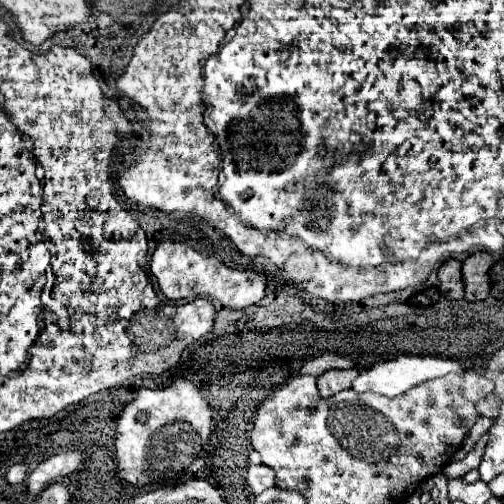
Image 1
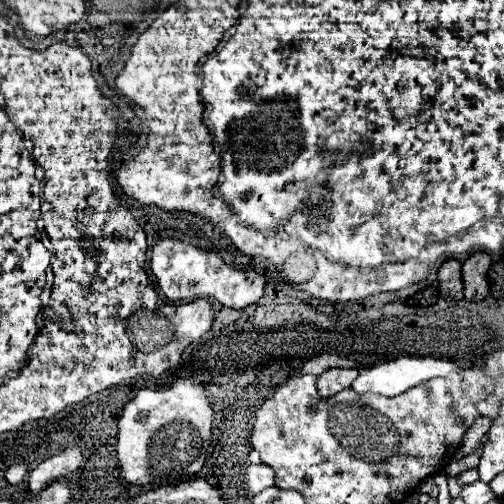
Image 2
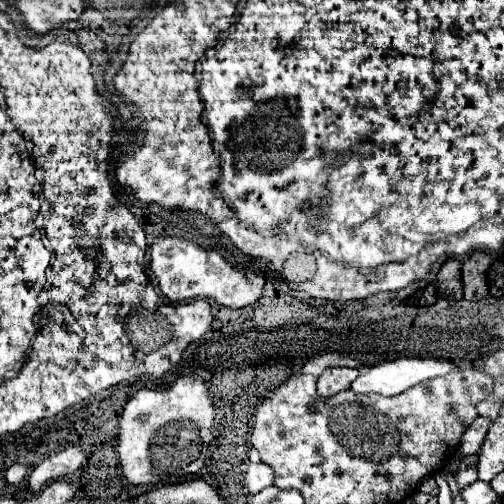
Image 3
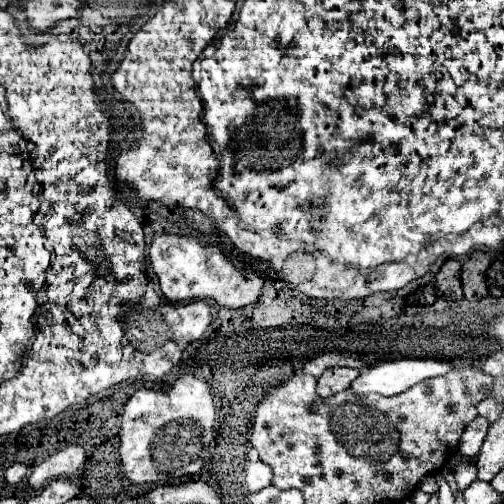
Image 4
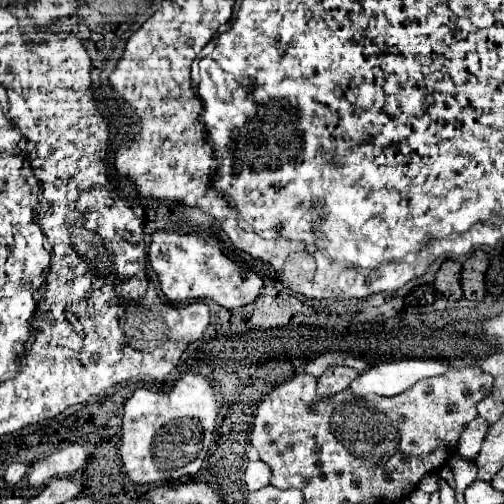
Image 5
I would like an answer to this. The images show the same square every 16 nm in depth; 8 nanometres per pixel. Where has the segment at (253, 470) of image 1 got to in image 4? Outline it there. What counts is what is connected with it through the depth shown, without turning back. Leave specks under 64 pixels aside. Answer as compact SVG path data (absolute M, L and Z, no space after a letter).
M248 462L244 472L244 482L248 492L260 492L262 488L272 484L272 468L264 462Z

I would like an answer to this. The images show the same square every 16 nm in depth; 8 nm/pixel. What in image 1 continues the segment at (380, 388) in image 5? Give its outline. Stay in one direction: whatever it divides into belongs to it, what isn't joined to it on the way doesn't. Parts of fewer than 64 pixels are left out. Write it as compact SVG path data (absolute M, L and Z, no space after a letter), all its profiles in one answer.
M402 354L400 360L386 360L386 362L378 362L368 370L362 370L360 376L352 382L352 390L356 392L376 392L388 398L396 398L402 396L404 392L408 392L410 388L432 380L432 378L440 378L446 376L450 372L462 372L460 362L450 360L450 358L436 358L436 356L414 356L414 354Z

